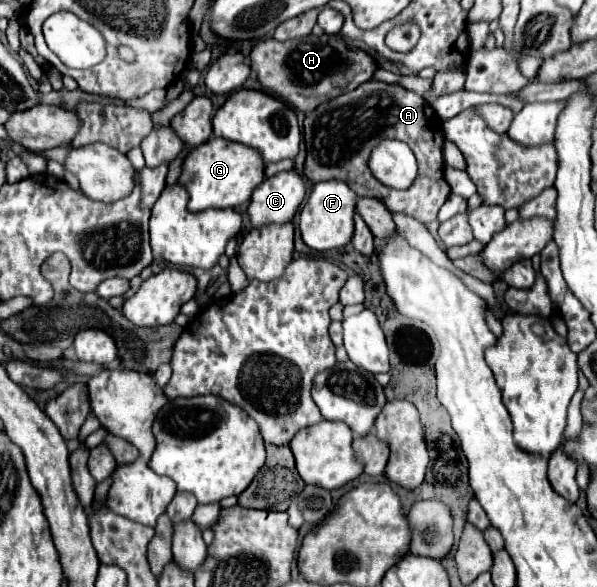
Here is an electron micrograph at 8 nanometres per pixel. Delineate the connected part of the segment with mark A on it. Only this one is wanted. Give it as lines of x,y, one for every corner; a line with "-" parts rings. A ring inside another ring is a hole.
372,79
360,85
356,91
322,103
304,119
304,143
304,177
310,183
330,179
344,181
358,197
376,197
384,201
392,213
404,213
420,223
434,221
450,195
450,185
444,179
442,119
420,95
404,89
402,85
-
386,137
400,137
400,141
408,143
416,153
418,177
406,191
396,191
378,183
368,169
370,151

